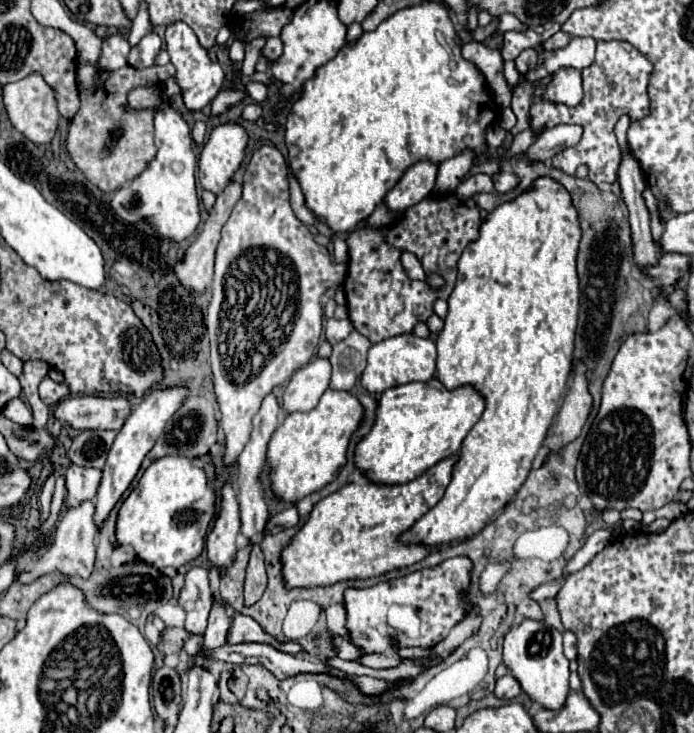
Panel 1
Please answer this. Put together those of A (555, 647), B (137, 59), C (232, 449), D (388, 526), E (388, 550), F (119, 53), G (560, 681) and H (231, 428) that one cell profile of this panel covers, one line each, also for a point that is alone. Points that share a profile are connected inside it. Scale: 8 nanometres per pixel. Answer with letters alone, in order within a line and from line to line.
A G
B
C H
D E
F

